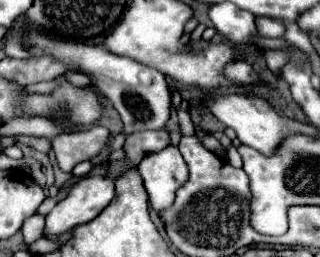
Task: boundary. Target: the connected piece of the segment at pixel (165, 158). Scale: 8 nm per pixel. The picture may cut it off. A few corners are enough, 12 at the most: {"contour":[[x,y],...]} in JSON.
{"contour":[[177,146],[148,155],[138,171],[160,215],[188,181]]}

